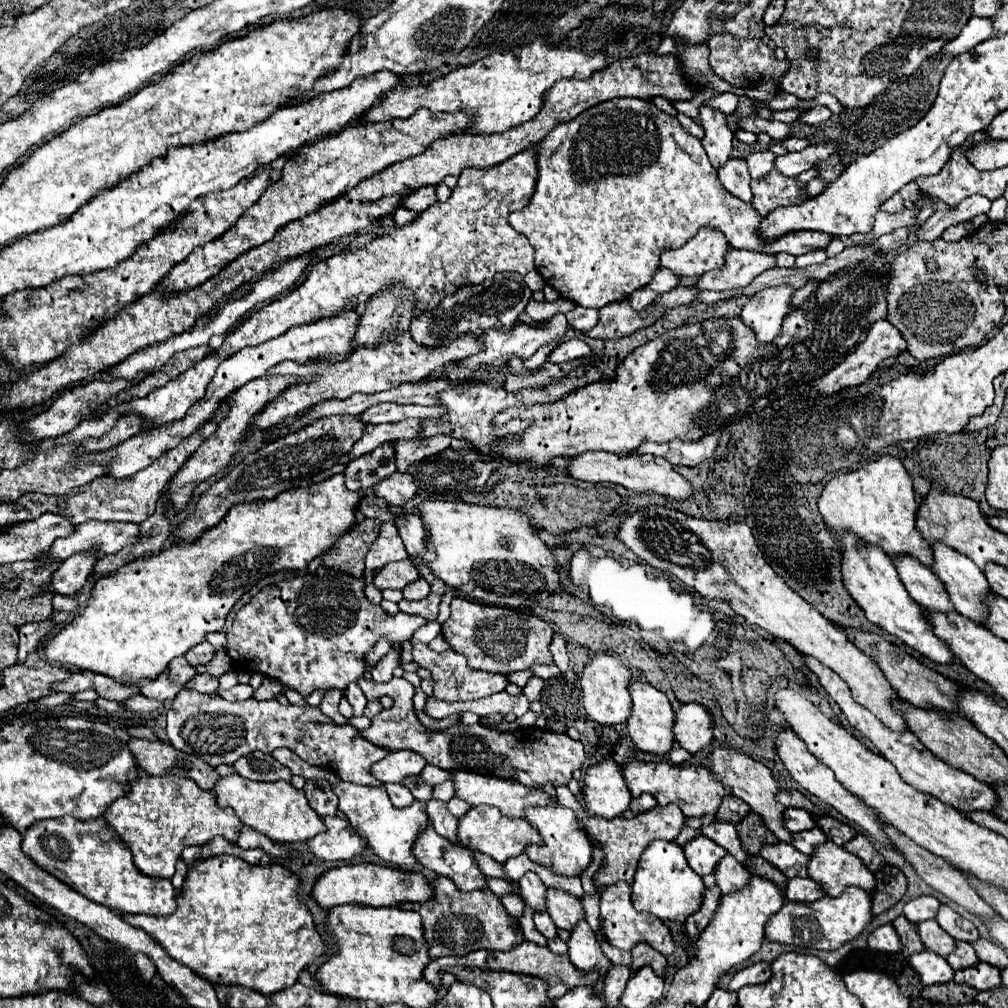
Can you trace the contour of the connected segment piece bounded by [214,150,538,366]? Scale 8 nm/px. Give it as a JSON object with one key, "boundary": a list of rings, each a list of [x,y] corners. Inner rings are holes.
{"boundary":[[[524,150],[516,154],[516,158],[508,158],[508,162],[488,170],[468,168],[458,176],[458,184],[446,202],[434,202],[410,224],[392,234],[378,236],[366,246],[314,264],[302,286],[296,286],[272,304],[254,310],[236,326],[236,330],[228,332],[222,348],[216,352],[218,358],[214,366],[218,360],[232,356],[246,346],[268,342],[296,324],[310,324],[348,310],[360,312],[372,294],[388,286],[410,290],[418,304],[428,310],[466,282],[484,282],[496,272],[508,270],[528,274],[534,270],[534,250],[528,238],[508,224],[508,214],[528,206],[536,190],[536,156],[536,150]],[[354,304],[358,304],[358,308],[354,308]]]}

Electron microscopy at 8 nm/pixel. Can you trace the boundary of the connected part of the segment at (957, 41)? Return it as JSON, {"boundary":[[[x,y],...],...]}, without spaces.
{"boundary":[[[974,16],[968,26],[964,26],[962,34],[958,38],[954,38],[952,42],[948,42],[942,52],[944,54],[952,54],[952,56],[958,56],[958,54],[964,54],[964,52],[970,52],[976,44],[984,42],[992,38],[992,20],[990,18],[980,18],[980,16]]]}

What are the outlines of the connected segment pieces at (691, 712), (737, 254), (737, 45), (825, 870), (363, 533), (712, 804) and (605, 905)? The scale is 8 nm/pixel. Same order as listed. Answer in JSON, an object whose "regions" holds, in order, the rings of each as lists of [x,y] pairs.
{"regions":[[[[682,704],[672,732],[684,750],[696,754],[712,742],[712,718],[700,704]]],[[[730,248],[726,254],[724,268],[702,274],[692,288],[716,290],[716,292],[730,290],[730,288],[746,288],[758,274],[762,274],[764,270],[770,270],[774,266],[776,266],[774,256]]],[[[716,34],[708,42],[710,46],[710,68],[712,72],[726,80],[730,86],[747,88],[756,87],[765,82],[774,82],[774,86],[780,86],[782,76],[790,70],[790,60],[778,60],[774,56],[774,50],[766,46],[762,39],[740,39],[734,38],[732,34]]],[[[812,828],[812,830],[792,834],[792,846],[796,850],[800,850],[806,856],[810,856],[812,850],[814,850],[814,854],[808,862],[808,876],[814,882],[818,882],[828,896],[840,896],[842,890],[848,888],[848,886],[858,886],[858,888],[864,888],[866,892],[872,892],[872,886],[876,884],[874,874],[864,864],[860,864],[860,858],[856,858],[854,854],[848,854],[844,848],[836,846],[832,840],[828,840],[828,842],[826,840],[828,838],[824,838],[824,832],[820,828]]],[[[364,520],[356,524],[350,532],[338,538],[338,542],[332,544],[332,548],[322,556],[322,564],[326,568],[344,570],[352,576],[364,574],[364,558],[370,548],[370,544],[378,538],[380,532],[380,520]]],[[[630,762],[622,768],[626,784],[632,792],[632,798],[648,792],[656,798],[660,806],[666,806],[670,802],[678,804],[684,816],[706,816],[706,814],[716,814],[720,802],[724,796],[730,794],[726,786],[720,786],[710,774],[708,768],[704,766],[674,766],[670,762]]],[[[616,882],[616,884],[608,886],[608,888],[604,888],[600,898],[602,898],[600,900],[600,928],[602,928],[604,938],[612,946],[630,952],[636,944],[646,942],[646,944],[650,944],[654,950],[658,950],[664,956],[668,956],[668,954],[672,954],[676,950],[672,932],[664,926],[664,922],[660,918],[656,918],[654,914],[644,914],[644,912],[636,912],[634,910],[634,906],[630,902],[630,884]]]]}

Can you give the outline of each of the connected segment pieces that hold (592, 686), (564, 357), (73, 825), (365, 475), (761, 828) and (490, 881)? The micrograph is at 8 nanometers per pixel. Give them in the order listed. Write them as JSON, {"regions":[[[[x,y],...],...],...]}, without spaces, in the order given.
{"regions":[[[[596,654],[582,672],[582,704],[586,708],[586,714],[598,722],[598,724],[622,724],[630,716],[632,700],[628,694],[630,684],[630,668],[620,662],[616,656],[608,654]]],[[[566,340],[562,342],[560,346],[556,346],[550,356],[548,356],[548,362],[552,364],[562,364],[562,362],[568,362],[568,360],[576,360],[576,358],[584,358],[590,354],[590,346],[582,340]]],[[[62,816],[30,826],[22,840],[22,850],[52,876],[80,892],[92,902],[104,904],[124,914],[172,914],[176,910],[176,890],[170,880],[142,874],[130,856],[128,844],[104,818],[76,820]]],[[[384,444],[346,464],[344,486],[354,492],[368,492],[376,482],[394,472],[394,448]]],[[[752,812],[744,818],[744,822],[736,824],[736,830],[738,830],[738,836],[742,840],[744,850],[750,856],[758,856],[762,846],[778,842],[778,838],[764,826],[762,818],[758,814],[752,814]]],[[[484,876],[486,878],[486,886],[496,894],[496,896],[504,896],[504,894],[514,894],[514,888],[506,882],[506,880],[502,880],[502,878],[490,878],[490,876]]]]}

